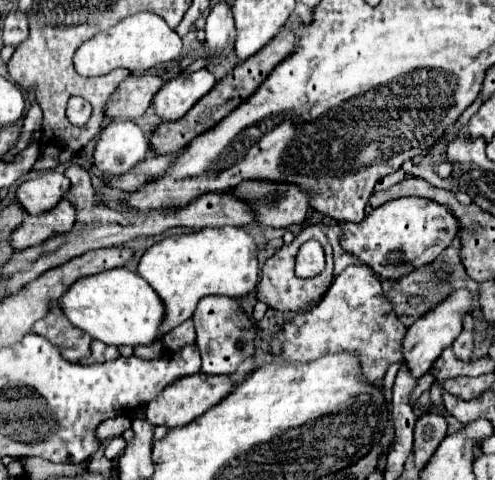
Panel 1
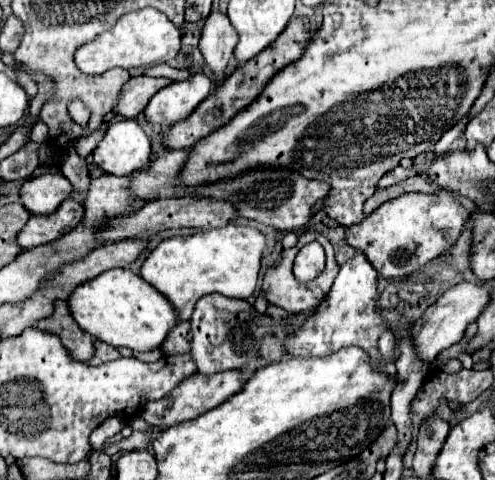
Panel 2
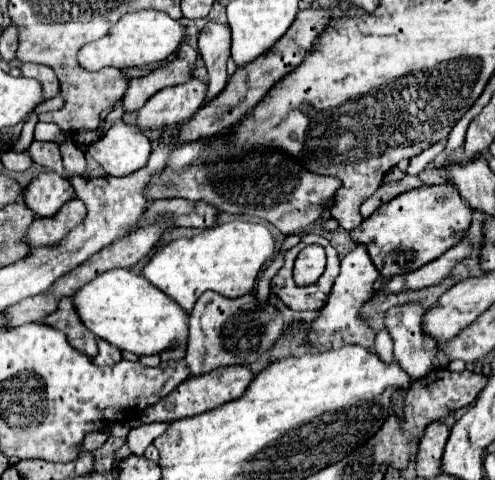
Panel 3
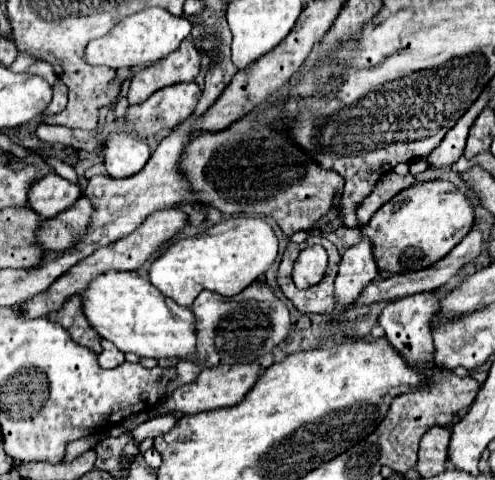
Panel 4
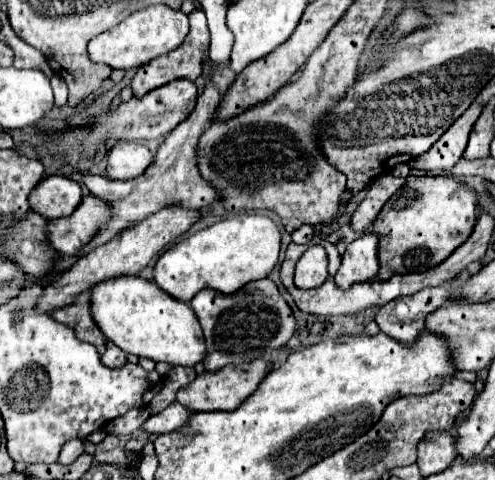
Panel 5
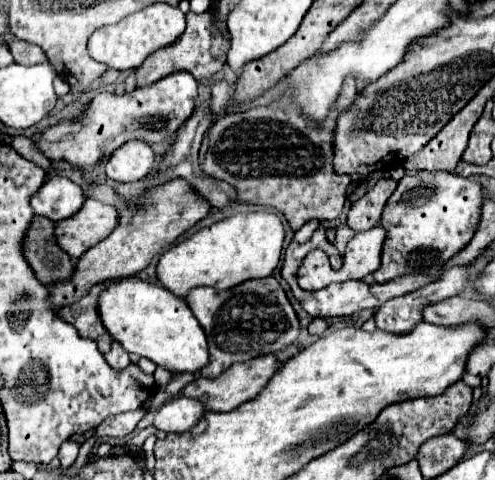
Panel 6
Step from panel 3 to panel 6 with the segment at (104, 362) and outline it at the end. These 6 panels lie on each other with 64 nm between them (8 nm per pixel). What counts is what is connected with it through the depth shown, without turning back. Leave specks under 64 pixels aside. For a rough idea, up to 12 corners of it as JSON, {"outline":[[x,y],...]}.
{"outline":[[112,342],[106,362],[116,370],[130,364],[128,354],[118,342]]}

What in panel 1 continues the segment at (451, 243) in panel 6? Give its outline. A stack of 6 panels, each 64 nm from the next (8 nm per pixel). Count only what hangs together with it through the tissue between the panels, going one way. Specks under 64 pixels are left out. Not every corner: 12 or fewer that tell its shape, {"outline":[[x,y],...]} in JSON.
{"outline":[[396,198],[340,246],[384,280],[432,264],[456,218],[426,198]]}

